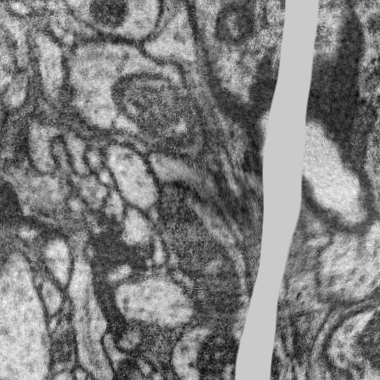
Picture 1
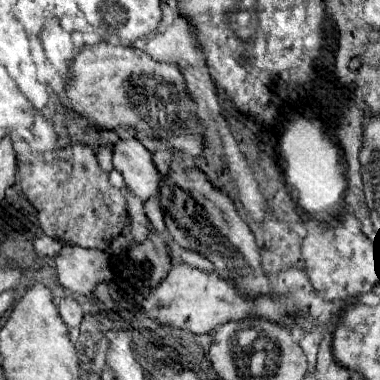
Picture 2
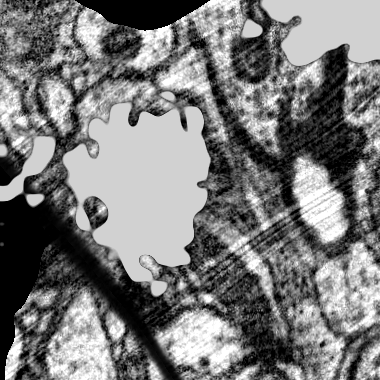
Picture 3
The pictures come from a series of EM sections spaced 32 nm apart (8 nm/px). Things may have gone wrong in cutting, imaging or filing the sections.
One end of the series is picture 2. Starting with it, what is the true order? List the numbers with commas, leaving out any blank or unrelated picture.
2, 3, 1

